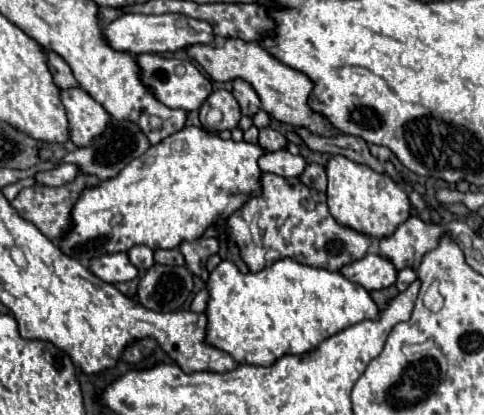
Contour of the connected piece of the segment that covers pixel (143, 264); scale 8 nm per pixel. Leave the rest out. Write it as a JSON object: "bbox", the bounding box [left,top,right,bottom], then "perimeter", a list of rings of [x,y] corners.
{"bbox":[128,246,154,270],"perimeter":[[[134,246],[128,250],[128,258],[130,262],[140,270],[148,270],[154,264],[154,252],[148,246]]]}

